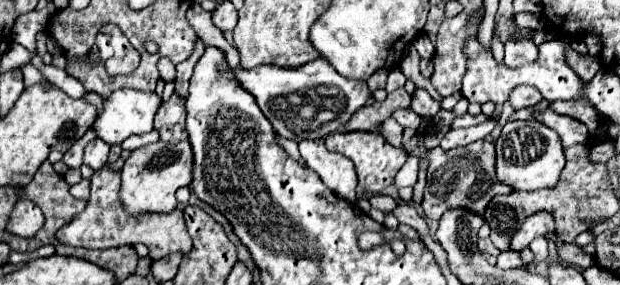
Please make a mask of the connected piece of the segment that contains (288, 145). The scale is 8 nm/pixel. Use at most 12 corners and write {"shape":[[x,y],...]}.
{"shape":[[279,135],[279,145],[300,165],[306,166],[300,156],[298,144]]}

